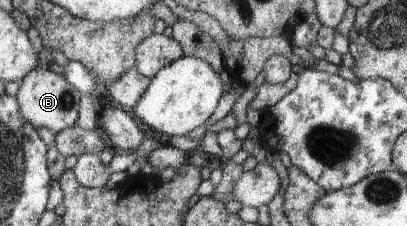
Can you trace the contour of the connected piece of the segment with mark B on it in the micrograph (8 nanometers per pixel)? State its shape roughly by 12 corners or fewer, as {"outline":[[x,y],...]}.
{"outline":[[36,67],[20,80],[21,114],[57,134],[79,116],[81,90]]}

